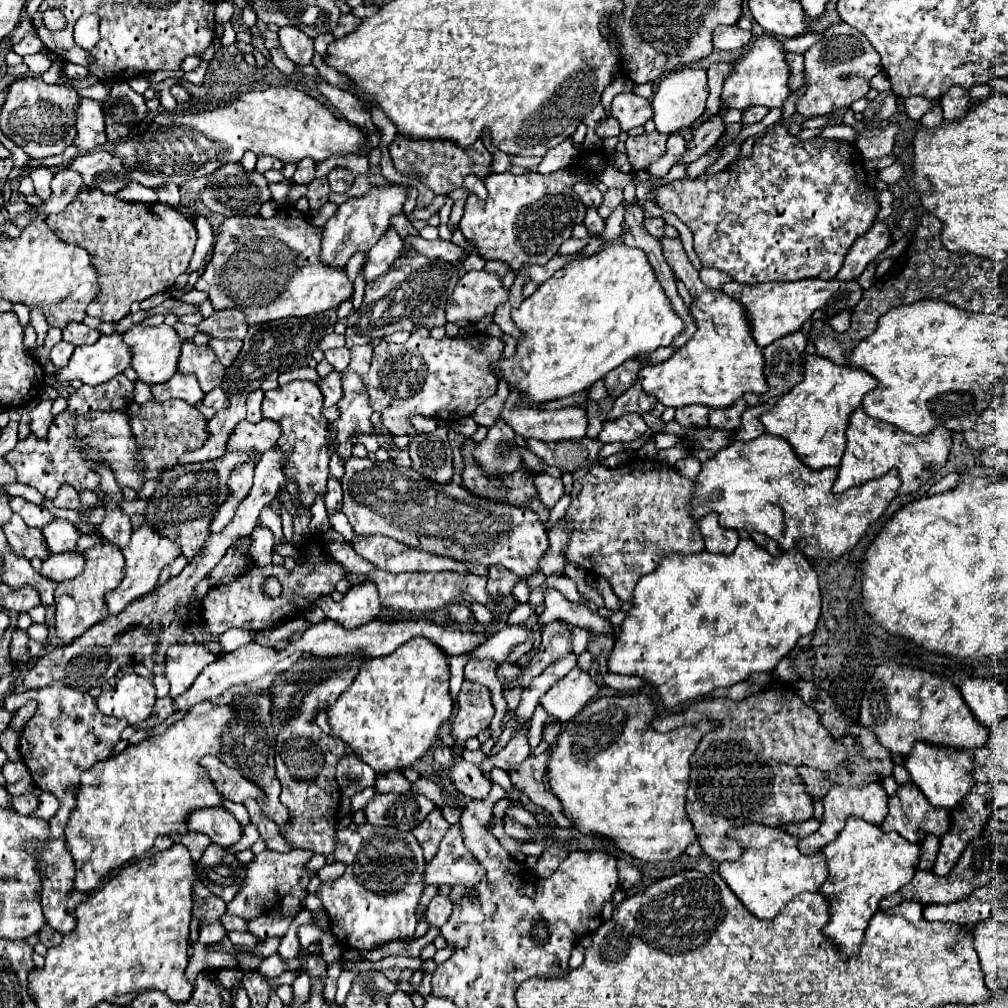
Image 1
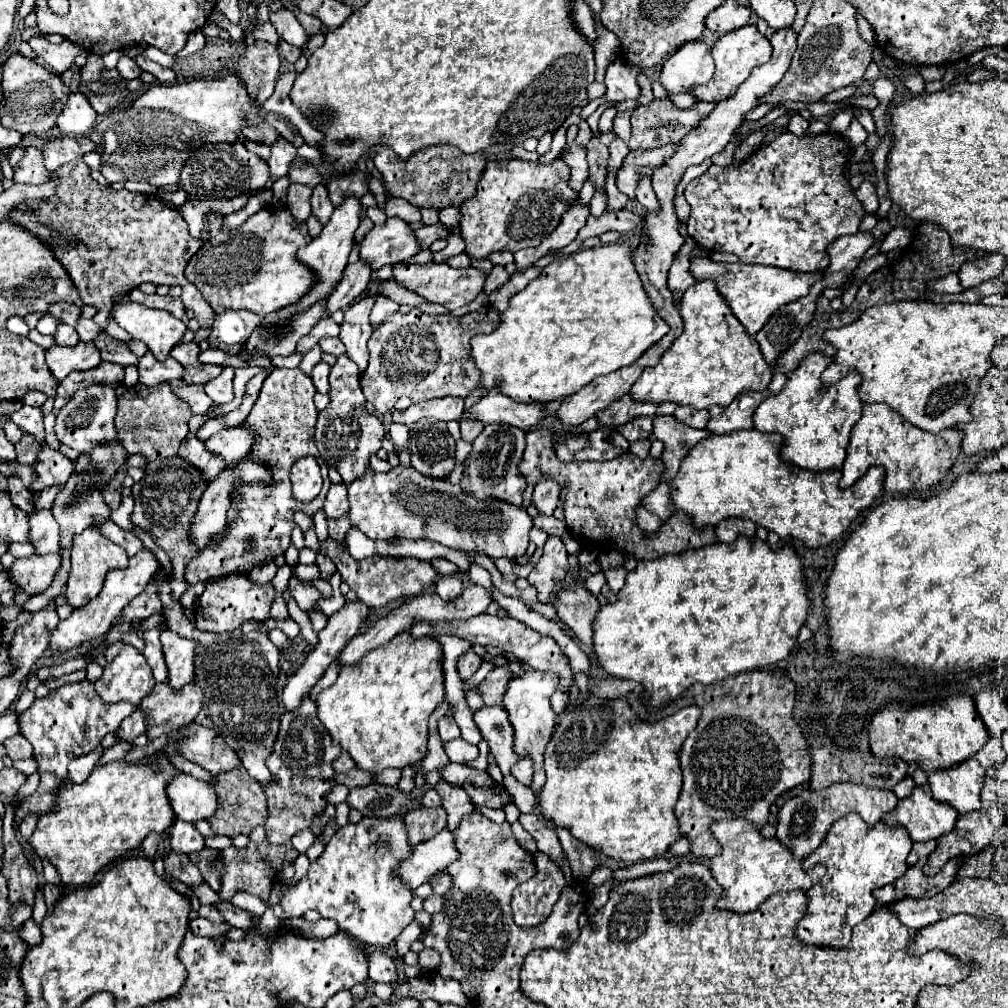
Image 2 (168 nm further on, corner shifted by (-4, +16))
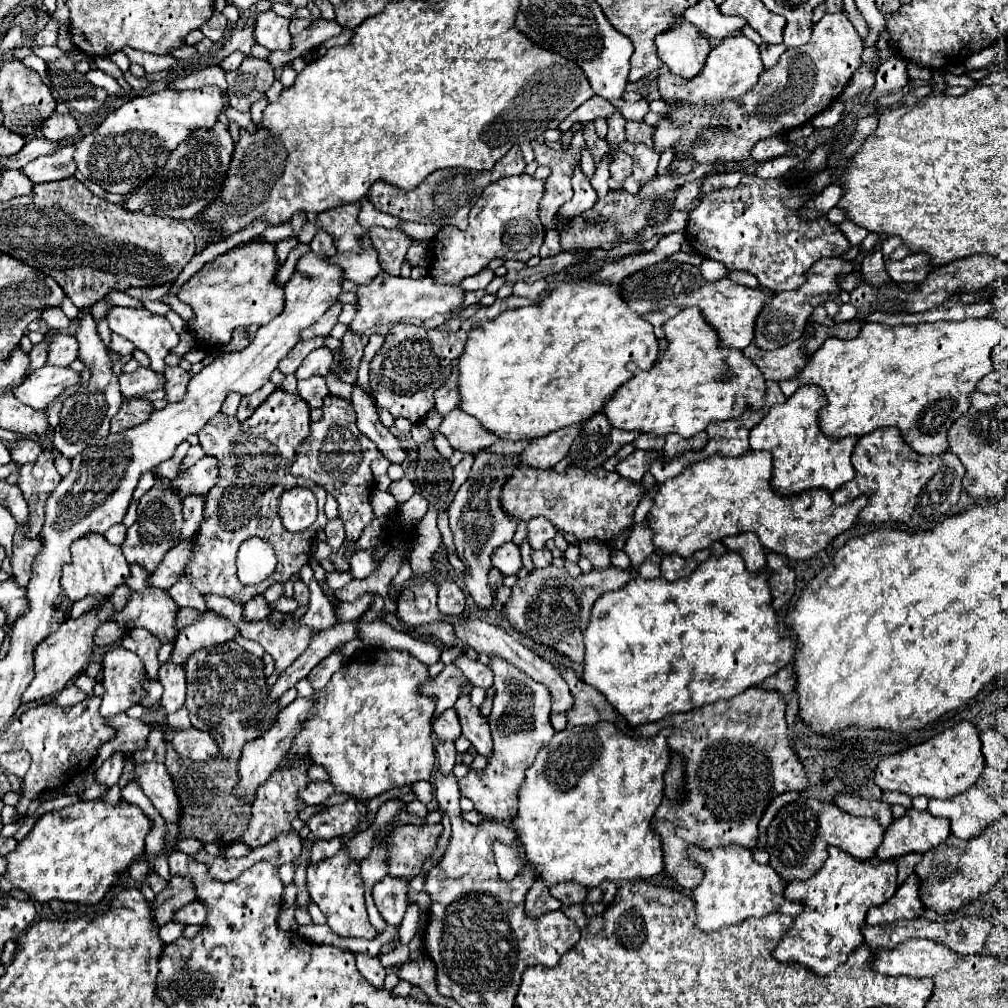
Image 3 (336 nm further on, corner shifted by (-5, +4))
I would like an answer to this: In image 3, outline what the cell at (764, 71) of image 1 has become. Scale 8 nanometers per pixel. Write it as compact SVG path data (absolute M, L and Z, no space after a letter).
M733 36L725 38L721 44L717 44L705 62L705 68L699 76L691 80L683 80L671 72L661 72L659 76L659 94L669 104L689 104L689 106L703 106L703 108L717 108L721 104L721 98L735 98L743 96L757 84L759 76L763 72L761 62L761 50L755 42L751 42L745 36Z

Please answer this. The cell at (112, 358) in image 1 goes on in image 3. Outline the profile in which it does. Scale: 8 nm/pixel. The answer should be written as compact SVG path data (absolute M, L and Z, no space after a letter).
M45 364L39 370L33 370L25 382L15 390L15 396L31 406L31 408L45 408L51 400L55 400L65 388L75 386L81 382L81 374L71 368L57 368Z

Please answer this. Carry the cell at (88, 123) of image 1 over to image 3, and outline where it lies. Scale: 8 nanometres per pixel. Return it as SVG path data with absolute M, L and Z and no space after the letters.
M53 114L43 122L43 136L51 142L69 144L79 138L79 124L71 114Z

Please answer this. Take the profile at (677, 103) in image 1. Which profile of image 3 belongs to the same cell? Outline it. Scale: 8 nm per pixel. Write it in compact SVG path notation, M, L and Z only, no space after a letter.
M681 20L681 24L675 28L659 34L655 38L655 44L659 58L669 66L669 70L685 80L697 76L703 70L705 60L711 52L709 40L701 36L699 30L687 20Z

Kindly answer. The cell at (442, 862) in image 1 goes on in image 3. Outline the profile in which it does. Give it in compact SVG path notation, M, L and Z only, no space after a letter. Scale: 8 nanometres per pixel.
M385 876L373 888L373 898L387 924L401 924L409 904L409 882Z

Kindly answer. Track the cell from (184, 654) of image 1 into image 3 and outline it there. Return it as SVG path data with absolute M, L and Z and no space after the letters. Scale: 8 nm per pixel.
M171 660L163 662L159 668L159 682L163 684L165 692L161 704L167 714L177 712L185 704L185 670Z

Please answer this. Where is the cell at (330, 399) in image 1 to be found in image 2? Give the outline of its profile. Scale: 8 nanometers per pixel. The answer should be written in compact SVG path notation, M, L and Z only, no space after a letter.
M318 362L310 372L310 378L320 394L328 392L328 372L330 372L330 366L326 362Z

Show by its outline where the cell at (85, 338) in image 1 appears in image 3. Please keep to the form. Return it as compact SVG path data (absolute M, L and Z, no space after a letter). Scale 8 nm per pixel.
M47 308L43 314L41 314L41 318L51 326L51 328L65 328L65 326L69 326L69 318L63 314L63 310L61 308Z

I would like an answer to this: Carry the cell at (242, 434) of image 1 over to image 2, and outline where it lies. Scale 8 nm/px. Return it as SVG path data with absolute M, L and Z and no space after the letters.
M240 426L224 428L218 434L214 434L210 440L206 440L206 450L220 456L226 466L246 458L250 446L252 446L252 432Z

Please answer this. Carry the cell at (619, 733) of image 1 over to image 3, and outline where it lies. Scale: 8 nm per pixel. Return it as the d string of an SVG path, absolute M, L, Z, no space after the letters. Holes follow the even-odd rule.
M593 724L593 728L565 728L539 750L535 762L525 772L525 784L519 792L519 812L515 816L517 838L509 846L495 842L495 862L501 880L511 880L525 862L539 868L547 886L563 880L575 880L583 886L597 886L603 880L629 882L645 880L663 872L663 852L657 832L649 828L653 812L663 800L663 776L669 766L669 748L663 754L655 752L653 740L635 740L625 736L615 724ZM519 844L525 848L525 858L519 858Z

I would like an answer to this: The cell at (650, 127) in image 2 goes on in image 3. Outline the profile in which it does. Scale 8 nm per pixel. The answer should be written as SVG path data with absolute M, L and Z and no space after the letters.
M627 122L625 130L627 130L627 140L631 144L645 144L647 148L655 148L655 144L653 144L655 128L653 126L649 126L645 122Z

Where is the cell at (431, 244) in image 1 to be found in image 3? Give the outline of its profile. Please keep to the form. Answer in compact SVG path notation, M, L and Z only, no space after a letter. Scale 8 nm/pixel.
M367 248L365 252L343 252L343 254L337 252L331 258L331 262L345 270L343 290L351 292L357 292L359 286L369 284L373 276L385 272L379 262L379 252L375 248Z

